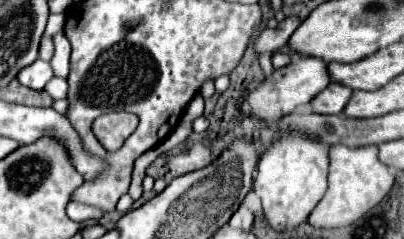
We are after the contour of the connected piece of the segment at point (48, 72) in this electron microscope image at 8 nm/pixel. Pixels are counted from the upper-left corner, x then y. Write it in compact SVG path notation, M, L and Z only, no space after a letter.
M35 60L35 64L29 64L27 68L23 68L23 72L19 72L17 78L27 88L43 90L45 84L53 78L53 70L51 70L51 64L49 62Z

